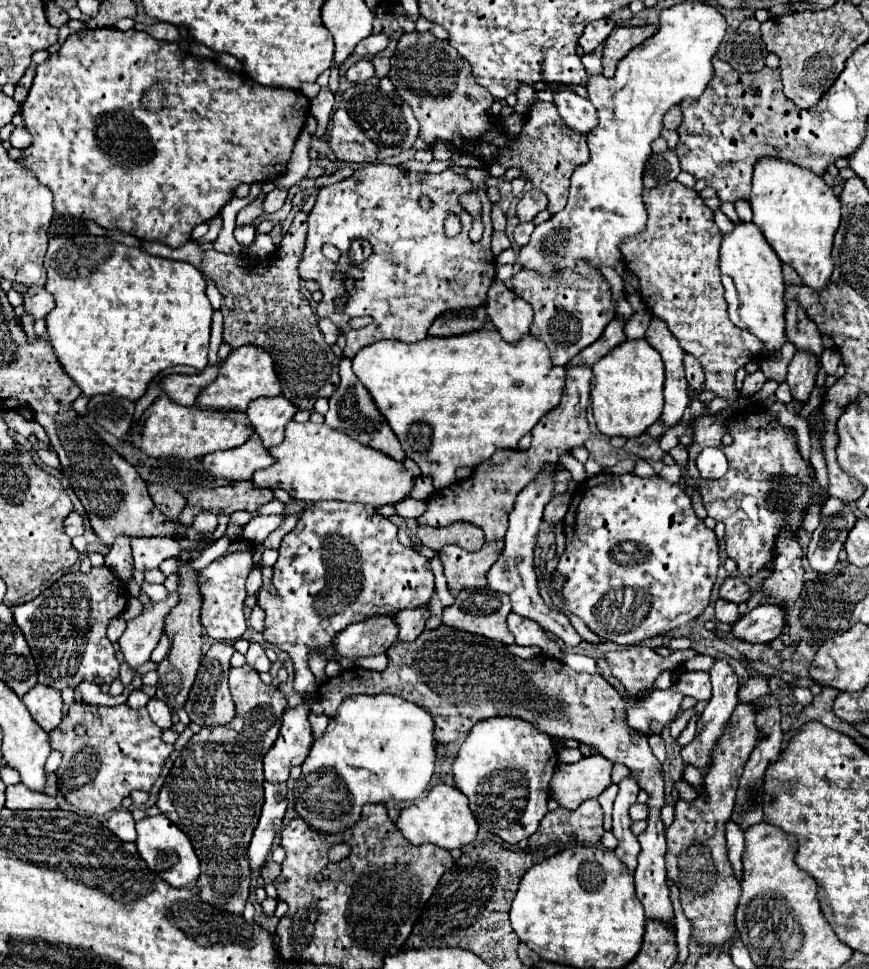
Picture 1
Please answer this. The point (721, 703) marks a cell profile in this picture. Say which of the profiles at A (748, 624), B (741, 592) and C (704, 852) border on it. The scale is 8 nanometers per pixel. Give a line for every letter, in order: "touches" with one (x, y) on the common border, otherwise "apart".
A: apart
B: apart
C: touches (722, 735)

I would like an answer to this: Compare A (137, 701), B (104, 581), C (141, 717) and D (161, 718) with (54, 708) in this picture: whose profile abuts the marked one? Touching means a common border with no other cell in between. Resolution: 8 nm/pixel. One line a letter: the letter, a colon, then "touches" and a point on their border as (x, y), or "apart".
A: apart
B: touches (49, 686)
C: touches (57, 726)
D: apart

